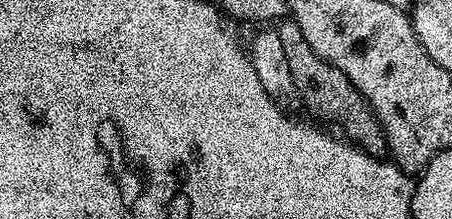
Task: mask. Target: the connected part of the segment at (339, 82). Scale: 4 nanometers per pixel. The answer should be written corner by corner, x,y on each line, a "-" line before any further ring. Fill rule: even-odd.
283,19
276,29
301,106
303,104
315,116
315,118
313,117
315,121
325,122
327,125
335,124
335,126
330,126
337,129
351,144
358,145
359,148
363,148
365,152
373,156
382,156
387,151
382,127
370,105
356,90
356,86
352,86
352,82
348,82
348,78
337,66
320,58
320,54
316,54
316,50
312,50
312,46
308,46
308,38
304,38
304,34
300,34
300,26
296,26
294,19

